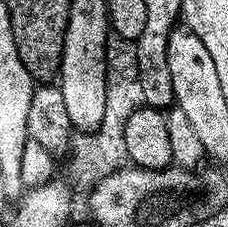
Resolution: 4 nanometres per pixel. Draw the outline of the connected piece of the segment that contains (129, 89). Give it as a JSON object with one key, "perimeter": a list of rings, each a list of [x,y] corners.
{"perimeter":[[[109,33],[107,40],[107,74],[105,115],[96,131],[77,135],[70,148],[72,162],[70,176],[72,188],[82,194],[89,193],[106,176],[117,169],[123,169],[128,156],[124,141],[124,127],[136,109],[145,107],[142,82],[138,73],[138,58],[135,41],[128,40],[116,33]]]}

